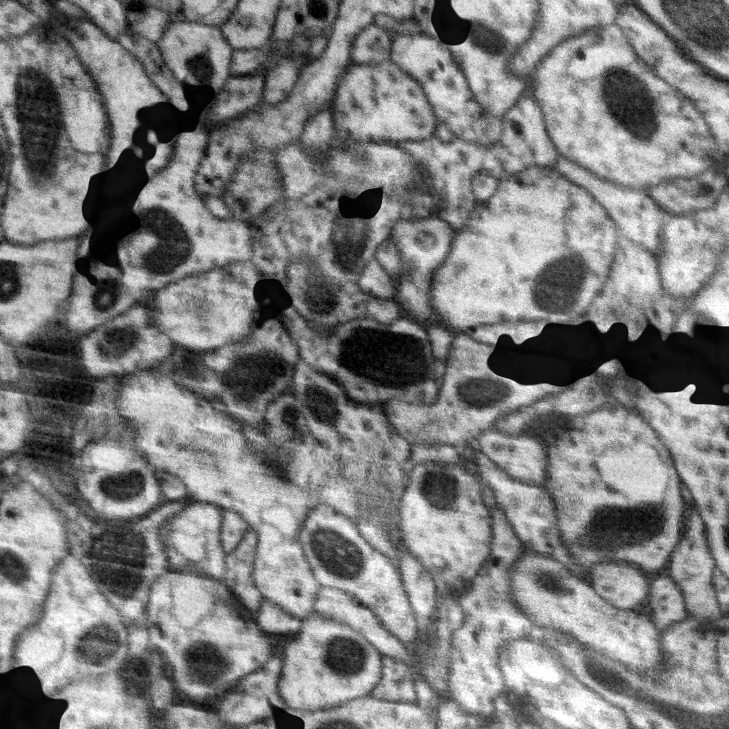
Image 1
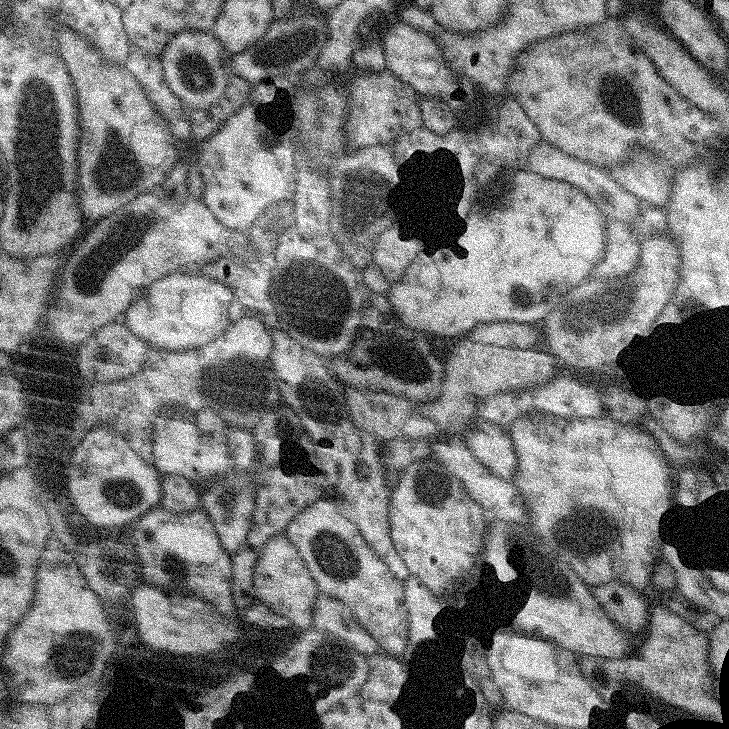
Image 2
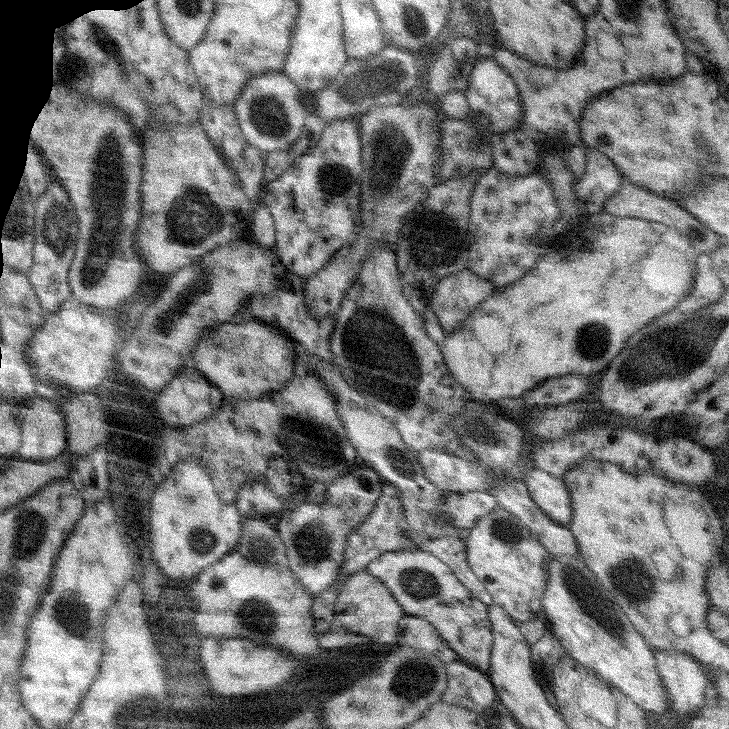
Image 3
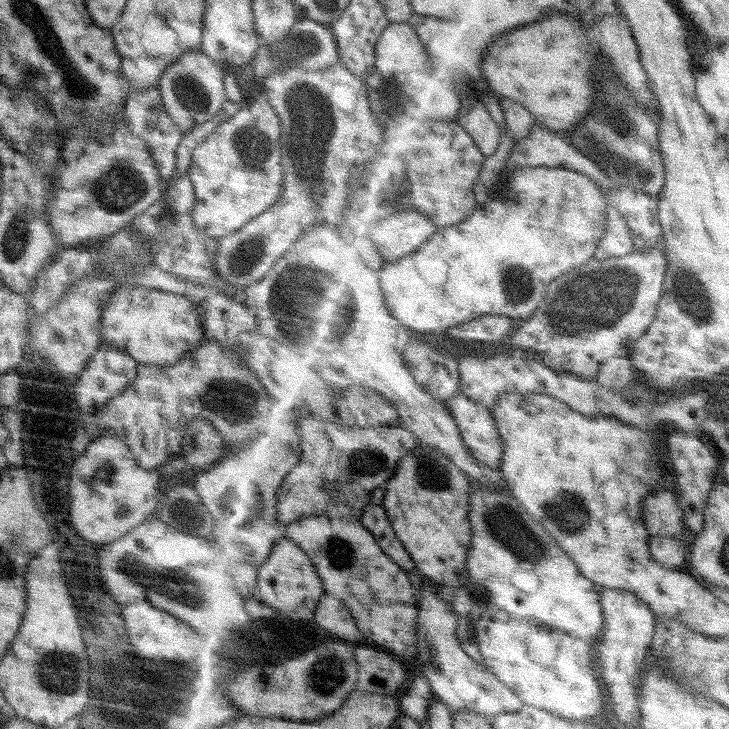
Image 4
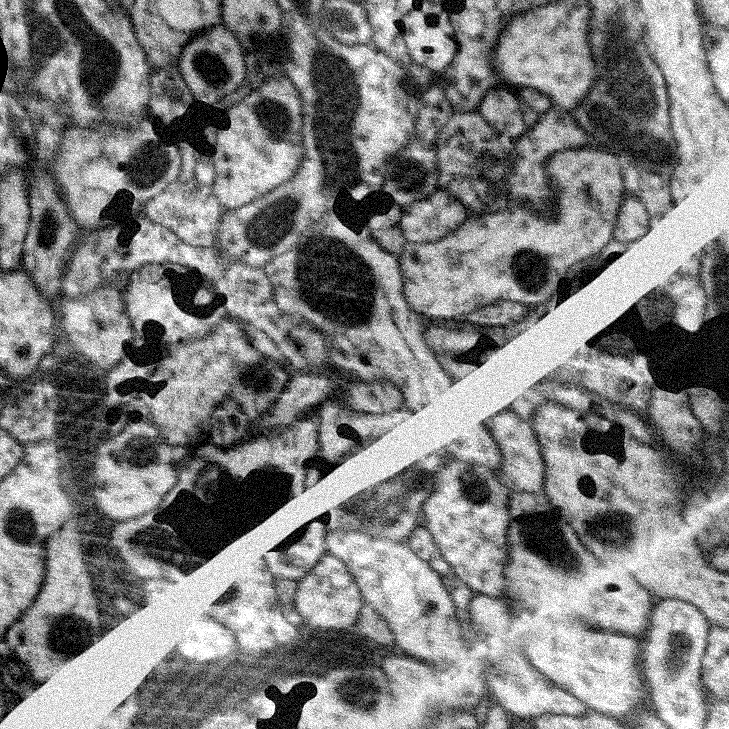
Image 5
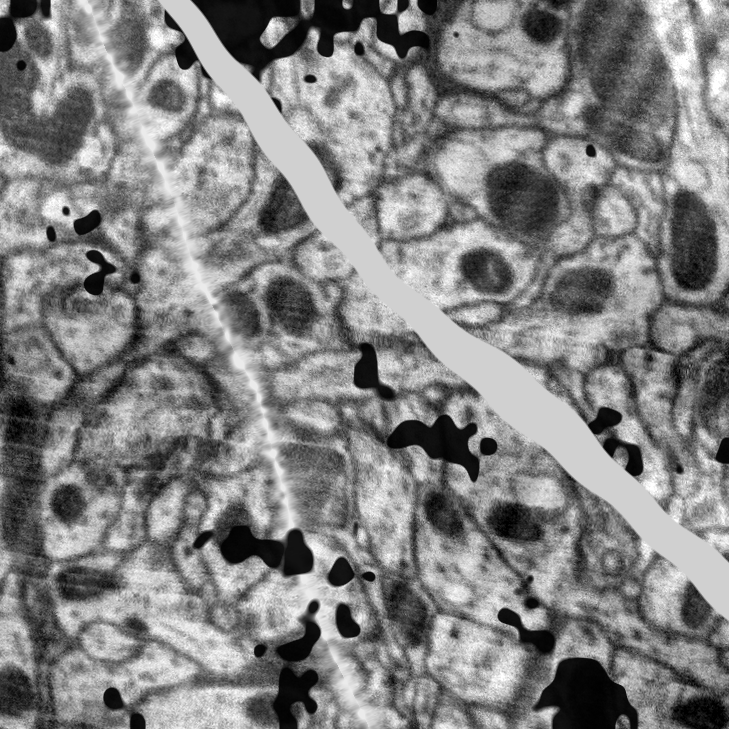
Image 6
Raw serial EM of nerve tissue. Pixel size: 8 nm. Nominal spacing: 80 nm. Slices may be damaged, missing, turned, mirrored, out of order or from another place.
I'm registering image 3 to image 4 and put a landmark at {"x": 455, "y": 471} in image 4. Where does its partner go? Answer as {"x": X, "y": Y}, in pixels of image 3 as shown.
{"x": 522, "y": 526}

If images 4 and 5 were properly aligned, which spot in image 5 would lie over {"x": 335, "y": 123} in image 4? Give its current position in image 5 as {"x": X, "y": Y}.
{"x": 366, "y": 101}

